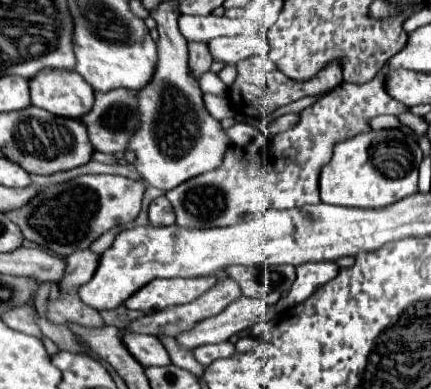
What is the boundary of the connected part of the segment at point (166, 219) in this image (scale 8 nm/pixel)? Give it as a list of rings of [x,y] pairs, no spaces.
[[[159,196],[149,206],[149,222],[153,226],[171,226],[175,224],[175,212],[171,202],[165,196]]]

